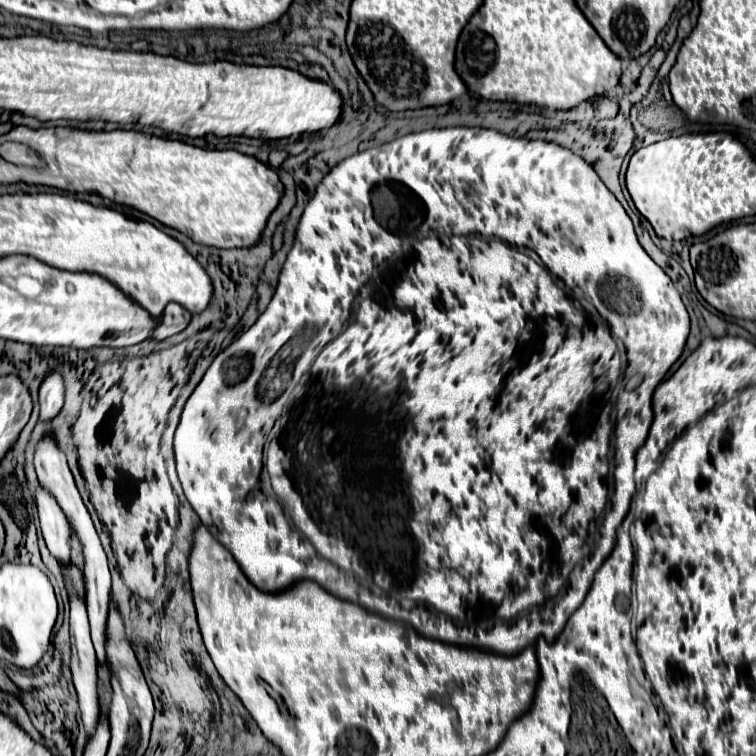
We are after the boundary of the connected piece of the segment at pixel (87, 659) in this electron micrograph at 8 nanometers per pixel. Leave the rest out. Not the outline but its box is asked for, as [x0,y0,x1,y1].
[71,592,99,740]

